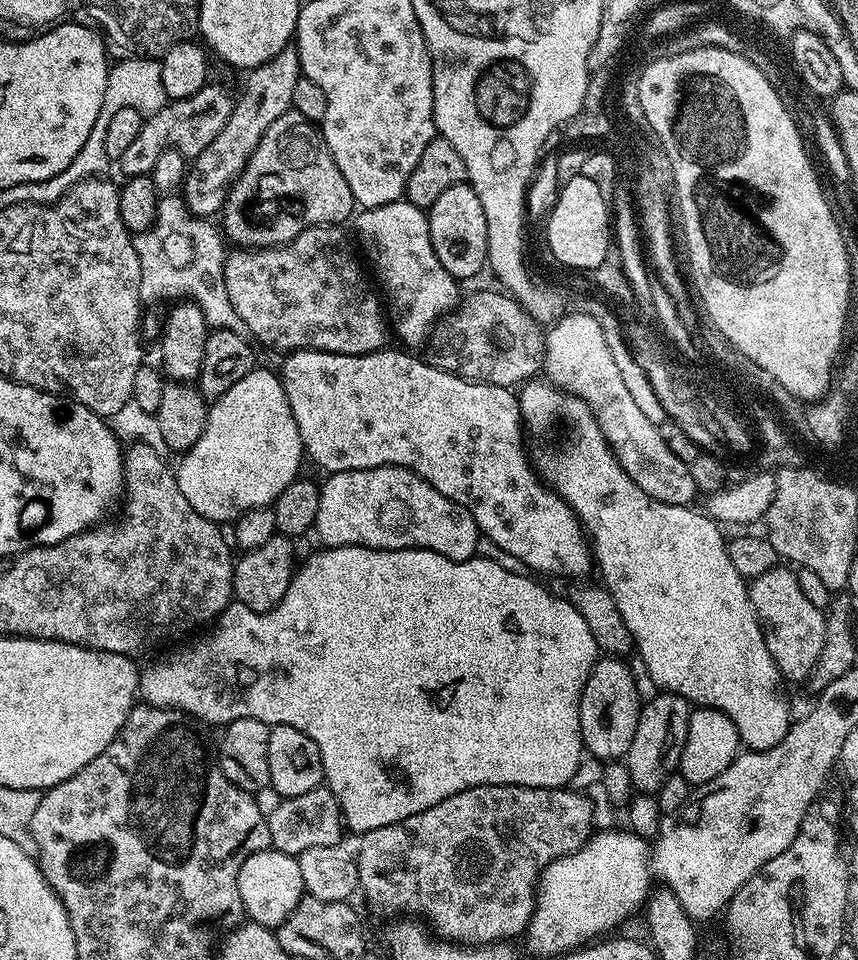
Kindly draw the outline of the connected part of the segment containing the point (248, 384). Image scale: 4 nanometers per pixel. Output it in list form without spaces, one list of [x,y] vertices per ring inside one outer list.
[[[257,366],[250,374],[246,374],[246,378],[230,386],[226,394],[211,401],[202,438],[198,438],[189,452],[179,457],[180,469],[175,469],[174,475],[182,494],[186,494],[186,502],[190,502],[198,514],[213,522],[232,522],[244,512],[267,508],[275,502],[278,494],[282,494],[282,490],[286,490],[286,486],[290,486],[290,482],[301,475],[300,459],[303,461],[305,456],[304,444],[286,398],[283,379],[277,373],[275,376],[263,366]]]

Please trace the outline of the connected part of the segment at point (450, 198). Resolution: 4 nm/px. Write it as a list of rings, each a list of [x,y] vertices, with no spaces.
[[[465,182],[458,186],[450,186],[434,202],[432,208],[427,209],[430,238],[434,246],[434,254],[438,254],[438,262],[455,278],[457,282],[464,282],[471,276],[476,276],[480,271],[485,271],[488,263],[488,235],[486,234],[486,214],[482,210],[482,202],[478,202],[478,194],[474,194],[471,184]]]

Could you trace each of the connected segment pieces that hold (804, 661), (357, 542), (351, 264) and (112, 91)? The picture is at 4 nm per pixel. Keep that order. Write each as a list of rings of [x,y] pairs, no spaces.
[[[777,566],[748,584],[748,597],[756,611],[764,641],[770,650],[770,658],[778,666],[785,681],[807,681],[822,654],[822,642],[826,642],[826,616],[804,593],[800,580],[788,568]]]
[[[363,468],[334,472],[327,479],[320,484],[318,518],[314,529],[315,535],[320,535],[327,547],[362,546],[378,550],[425,548],[454,561],[471,560],[477,555],[476,543],[481,540],[482,533],[474,518],[458,502],[446,498],[446,494],[438,494],[438,490],[434,490],[430,482],[418,478],[418,474],[405,468]]]
[[[313,226],[304,228],[286,244],[271,248],[240,246],[235,249],[237,252],[229,251],[225,255],[224,281],[230,306],[234,306],[238,318],[246,322],[248,335],[257,345],[277,348],[280,354],[307,350],[337,352],[343,356],[361,356],[385,347],[386,316],[380,313],[381,297],[368,289],[364,272],[340,231],[336,226]]]
[[[130,58],[115,61],[108,69],[102,110],[98,110],[98,122],[94,122],[94,130],[90,130],[90,138],[86,138],[86,146],[82,146],[82,150],[78,150],[74,162],[70,162],[70,166],[66,170],[62,170],[62,174],[44,180],[44,188],[40,188],[40,204],[53,204],[78,181],[96,178],[107,173],[104,171],[110,167],[110,161],[106,154],[106,134],[109,123],[114,118],[114,114],[118,114],[118,110],[133,108],[141,114],[151,114],[162,110],[168,101],[166,90],[162,90],[162,70],[159,59]]]

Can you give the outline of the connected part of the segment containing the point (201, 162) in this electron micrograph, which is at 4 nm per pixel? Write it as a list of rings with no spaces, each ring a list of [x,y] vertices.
[[[295,47],[282,49],[274,54],[274,58],[262,62],[245,76],[248,77],[244,80],[244,93],[235,97],[232,113],[222,134],[218,134],[218,138],[214,138],[214,142],[210,142],[210,146],[206,146],[206,150],[195,157],[184,177],[182,197],[195,217],[212,218],[219,208],[221,211],[225,207],[226,189],[239,179],[242,170],[248,165],[250,154],[254,154],[258,142],[262,142],[262,134],[266,134],[273,122],[292,108],[294,85],[302,78]]]

